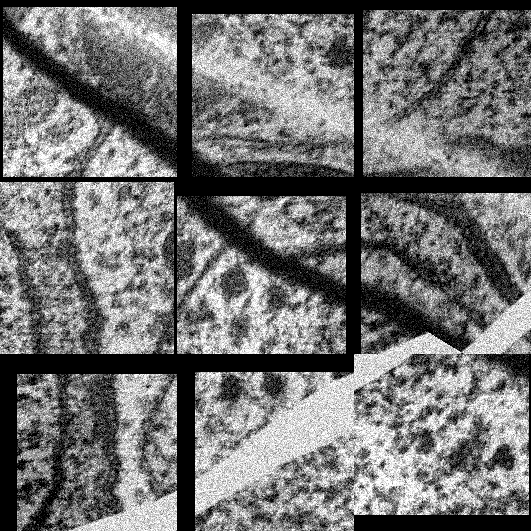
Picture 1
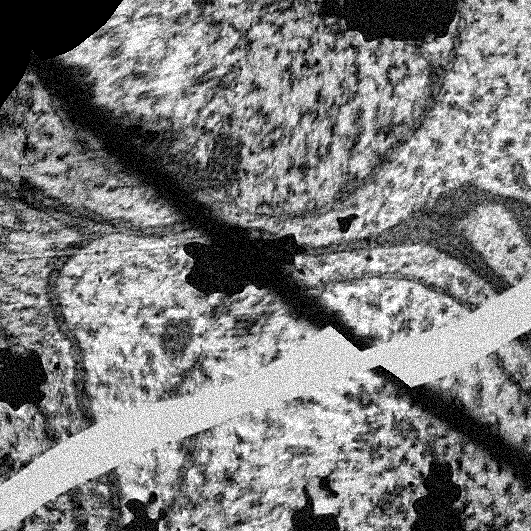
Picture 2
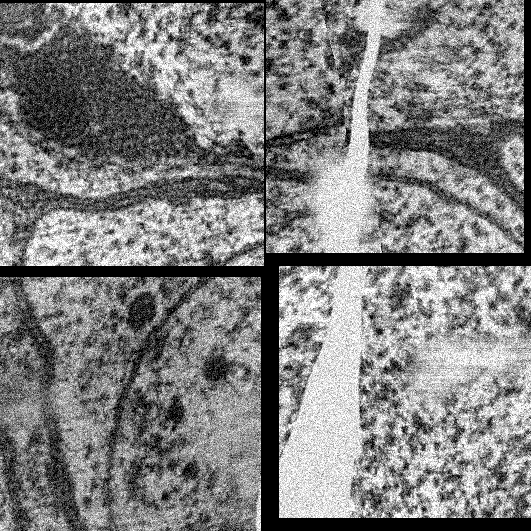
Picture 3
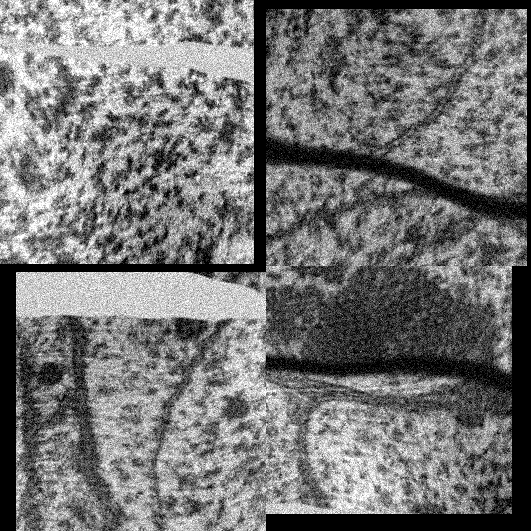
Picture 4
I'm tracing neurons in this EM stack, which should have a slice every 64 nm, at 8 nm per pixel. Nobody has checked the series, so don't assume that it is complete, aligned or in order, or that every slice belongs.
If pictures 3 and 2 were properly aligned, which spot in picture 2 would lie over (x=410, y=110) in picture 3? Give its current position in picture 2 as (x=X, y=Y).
(x=413, y=204)

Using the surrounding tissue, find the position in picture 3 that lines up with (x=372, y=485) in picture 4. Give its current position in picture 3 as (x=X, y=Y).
(x=87, y=309)

